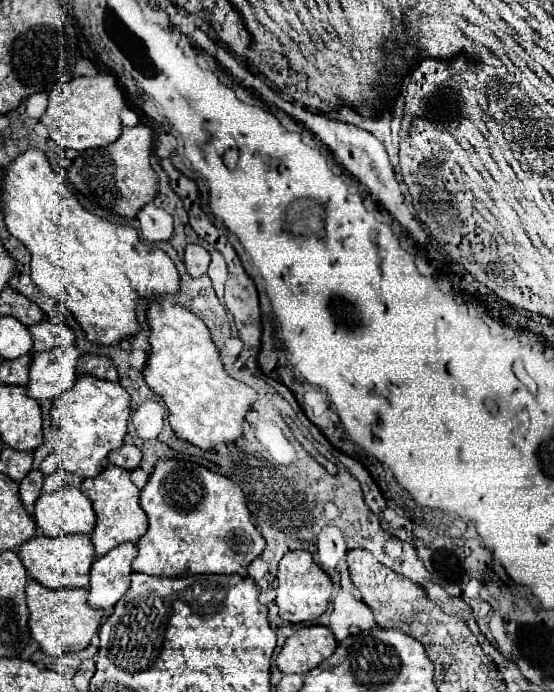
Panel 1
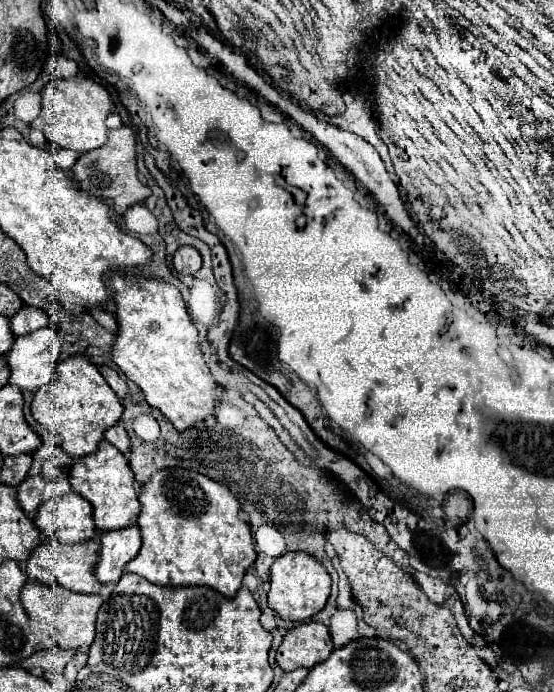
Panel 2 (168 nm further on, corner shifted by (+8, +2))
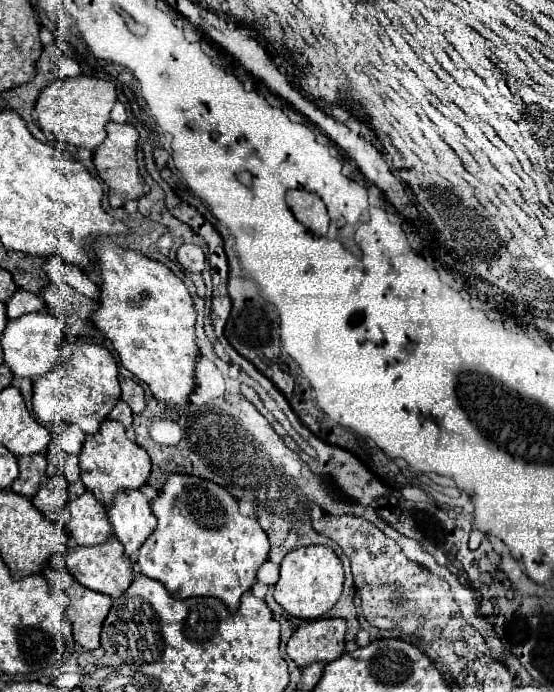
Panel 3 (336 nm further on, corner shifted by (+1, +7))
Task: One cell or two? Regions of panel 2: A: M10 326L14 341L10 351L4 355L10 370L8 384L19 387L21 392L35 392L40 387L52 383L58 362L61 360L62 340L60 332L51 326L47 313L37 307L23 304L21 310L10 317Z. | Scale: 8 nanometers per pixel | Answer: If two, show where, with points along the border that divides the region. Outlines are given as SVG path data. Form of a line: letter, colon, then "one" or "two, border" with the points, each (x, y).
A: two, border (50, 326), (40, 326), (26, 334), (14, 336)

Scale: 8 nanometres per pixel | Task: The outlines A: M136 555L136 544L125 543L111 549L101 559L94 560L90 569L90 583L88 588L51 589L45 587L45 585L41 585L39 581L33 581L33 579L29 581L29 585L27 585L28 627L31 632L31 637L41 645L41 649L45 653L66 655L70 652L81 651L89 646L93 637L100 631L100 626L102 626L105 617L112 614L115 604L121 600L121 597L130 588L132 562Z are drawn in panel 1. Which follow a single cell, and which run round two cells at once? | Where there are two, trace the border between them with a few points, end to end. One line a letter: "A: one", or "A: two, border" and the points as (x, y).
A: two, border (88, 588), (87, 603), (91, 607), (97, 608), (105, 616)

